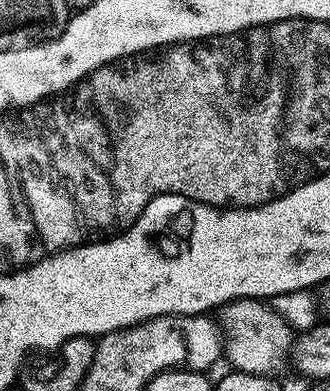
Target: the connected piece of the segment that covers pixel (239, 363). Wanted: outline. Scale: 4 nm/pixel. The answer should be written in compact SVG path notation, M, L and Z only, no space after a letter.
M259 298L229 300L217 312L217 324L221 329L221 352L237 372L267 374L272 370L274 356L286 349L292 341L293 330L275 313L270 303Z

